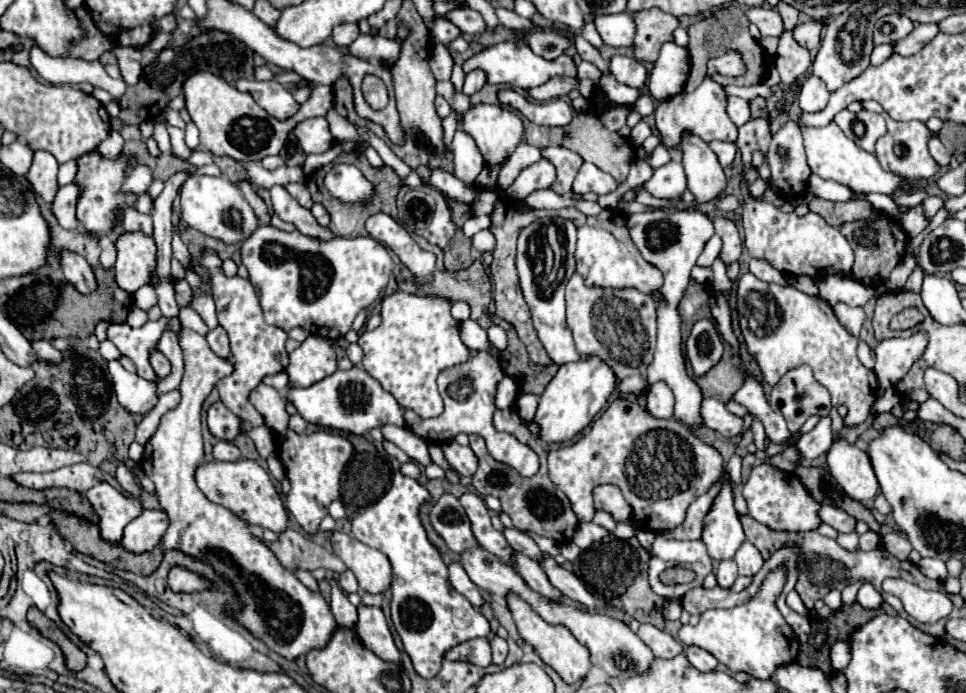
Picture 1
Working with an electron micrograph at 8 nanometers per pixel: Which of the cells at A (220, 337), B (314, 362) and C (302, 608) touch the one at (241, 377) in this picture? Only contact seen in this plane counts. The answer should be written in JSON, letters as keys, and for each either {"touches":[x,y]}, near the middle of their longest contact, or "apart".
{"A":{"touches":[228,339]},"B":{"touches":[288,361]},"C":{"touches":[226,375]}}

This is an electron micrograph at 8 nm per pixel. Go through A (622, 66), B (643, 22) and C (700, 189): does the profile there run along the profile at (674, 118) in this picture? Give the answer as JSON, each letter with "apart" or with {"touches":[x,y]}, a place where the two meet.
{"A":"apart","B":"apart","C":{"touches":[694,134]}}

